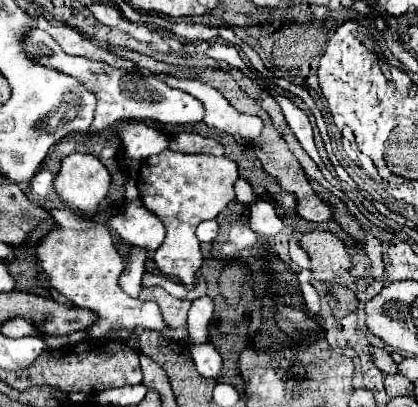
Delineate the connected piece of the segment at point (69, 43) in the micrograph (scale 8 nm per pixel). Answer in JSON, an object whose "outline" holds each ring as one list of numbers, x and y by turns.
{"outline":[[38,16,38,28,42,28,44,32,48,32,60,46,64,52,74,54,74,56,84,56,90,60,100,60,106,62,114,68,136,68,134,62,124,60,120,56,116,56,114,52,96,46,94,42,90,42,86,36,82,36,78,30,74,28,66,28,66,26,54,26,50,20,46,20,44,16]]}

